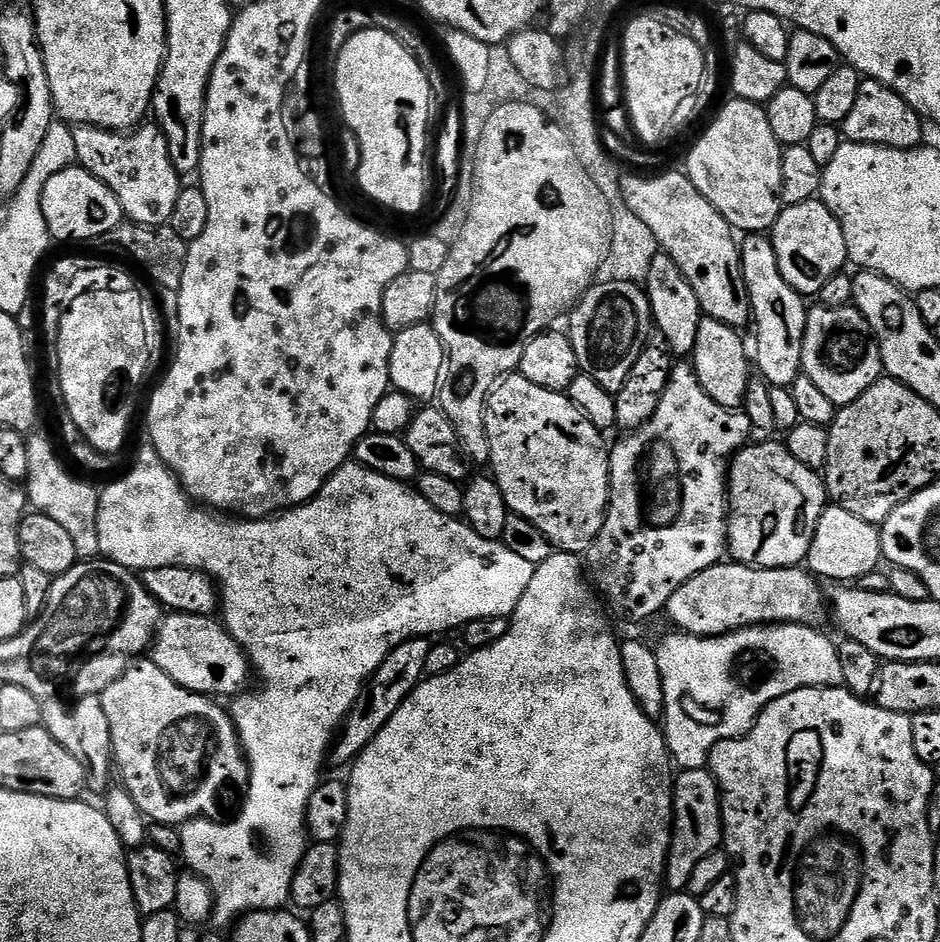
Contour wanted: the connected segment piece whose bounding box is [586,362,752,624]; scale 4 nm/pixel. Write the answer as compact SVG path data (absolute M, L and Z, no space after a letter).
M680 362L673 367L658 410L641 428L621 435L621 440L611 445L608 513L604 515L598 538L588 547L586 572L590 580L592 575L591 583L606 608L608 603L607 611L613 617L640 624L659 612L661 615L678 586L725 559L728 466L732 457L749 443L751 428L751 420L743 411L729 410L714 402L702 390L702 382L698 382L691 363Z

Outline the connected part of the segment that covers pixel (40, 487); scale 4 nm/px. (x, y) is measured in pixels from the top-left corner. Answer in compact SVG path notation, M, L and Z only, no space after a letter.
M32 434L27 437L26 450L30 453L30 470L26 481L26 495L29 505L35 511L46 514L46 518L54 518L74 541L77 557L96 558L100 556L98 546L98 506L100 492L92 489L84 480L75 480L64 469L62 461L56 457L56 448L44 436Z

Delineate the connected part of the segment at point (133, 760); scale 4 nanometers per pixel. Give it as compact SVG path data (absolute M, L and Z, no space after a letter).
M150 658L137 659L118 679L110 682L110 686L106 686L106 690L100 693L99 698L102 702L102 710L106 710L106 722L110 722L112 754L115 767L118 769L118 776L120 772L121 778L124 779L121 780L122 786L130 794L130 798L134 798L134 802L138 802L138 810L142 810L142 814L153 825L176 824L175 826L183 826L190 820L199 819L219 821L229 815L227 812L232 807L235 809L241 803L242 797L248 790L248 760L244 756L244 748L240 745L240 739L236 733L236 727L232 722L231 715L225 709L223 712L216 705L219 703L215 699L201 696L198 692L191 692L182 686L178 686L178 682L174 682L174 678L170 678Z

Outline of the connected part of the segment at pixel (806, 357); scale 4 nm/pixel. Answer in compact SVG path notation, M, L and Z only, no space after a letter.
M816 306L809 311L802 342L802 372L835 406L854 402L875 380L881 379L884 363L876 335L872 333L866 317L856 307Z

